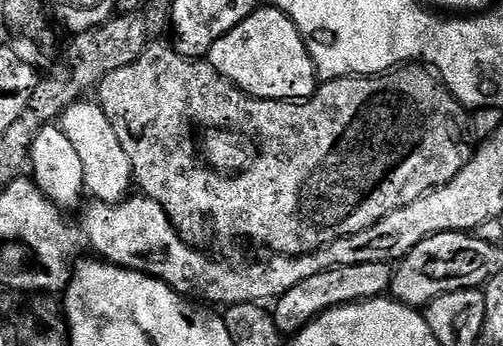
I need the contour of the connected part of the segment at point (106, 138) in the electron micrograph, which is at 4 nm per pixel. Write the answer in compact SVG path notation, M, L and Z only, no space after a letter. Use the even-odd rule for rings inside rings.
M78 101L65 110L59 120L62 133L71 141L75 153L79 153L79 161L83 161L83 181L88 194L98 203L121 203L130 198L134 186L133 170L123 145L119 145L119 137L115 137L115 129L111 129L111 121L107 121L107 113L103 113L101 104L96 101Z

